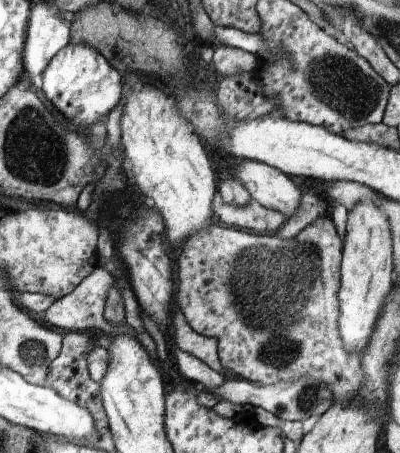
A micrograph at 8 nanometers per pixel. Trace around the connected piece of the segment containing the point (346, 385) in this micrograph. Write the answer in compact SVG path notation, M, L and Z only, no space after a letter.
M216 192L213 201L214 215L218 217L218 222L214 225L203 227L195 231L183 244L182 251L177 261L174 262L176 279L178 279L178 289L174 305L184 314L188 325L200 335L217 339L217 352L222 367L234 371L241 379L253 381L257 384L268 385L278 380L295 380L302 377L320 378L323 382L331 385L331 390L335 393L335 401L342 400L349 402L361 390L361 383L365 381L362 371L361 356L356 352L349 352L343 344L339 332L339 297L338 292L341 286L341 261L343 258L343 241L336 232L334 222L329 217L319 217L322 225L312 225L305 227L299 234L291 238L281 238L276 235L280 227L284 224L284 217L280 212L268 209L254 198L243 206L235 206L224 203L220 194Z

